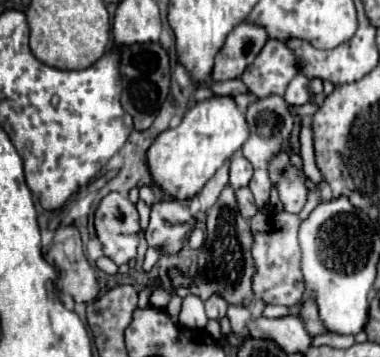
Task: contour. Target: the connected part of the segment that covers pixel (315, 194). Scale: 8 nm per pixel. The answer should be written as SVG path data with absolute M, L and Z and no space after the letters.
M325 179L321 181L321 183L317 183L315 185L315 189L309 189L307 191L307 203L305 203L305 207L303 207L303 211L299 213L299 217L301 219L305 219L313 209L315 209L315 205L319 203L319 199L321 199L321 191L323 191L323 187L325 187L327 183L325 183Z

